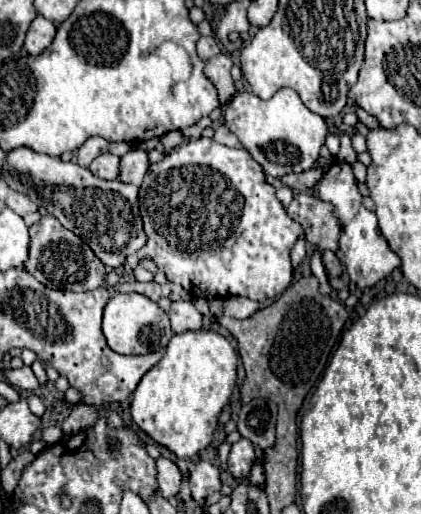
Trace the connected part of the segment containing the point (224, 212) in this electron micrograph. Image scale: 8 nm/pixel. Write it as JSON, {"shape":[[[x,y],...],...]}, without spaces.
{"shape":[[[201,137],[173,149],[163,161],[149,167],[139,187],[139,209],[147,243],[135,255],[127,257],[137,281],[151,279],[151,271],[139,267],[139,261],[153,259],[167,281],[181,285],[193,297],[247,297],[267,305],[289,287],[293,275],[289,251],[303,235],[303,229],[287,217],[275,197],[275,189],[265,181],[263,167],[243,147],[229,149],[213,139]]]}

